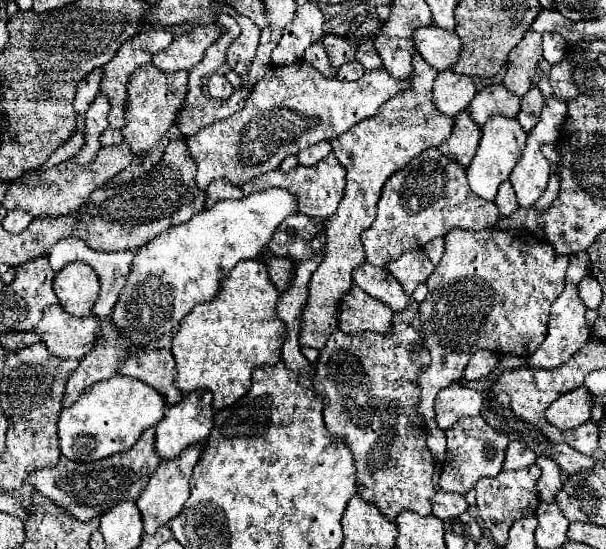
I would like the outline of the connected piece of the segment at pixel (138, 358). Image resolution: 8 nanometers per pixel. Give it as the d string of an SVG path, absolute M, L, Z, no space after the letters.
M136 350L128 354L128 360L118 372L152 384L160 394L164 394L168 404L182 400L182 392L174 386L176 362L170 350Z

